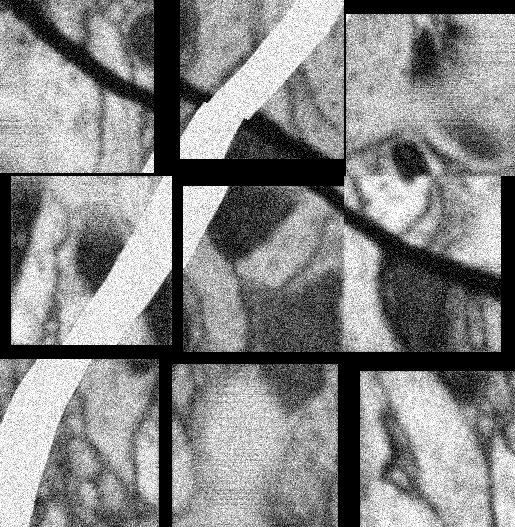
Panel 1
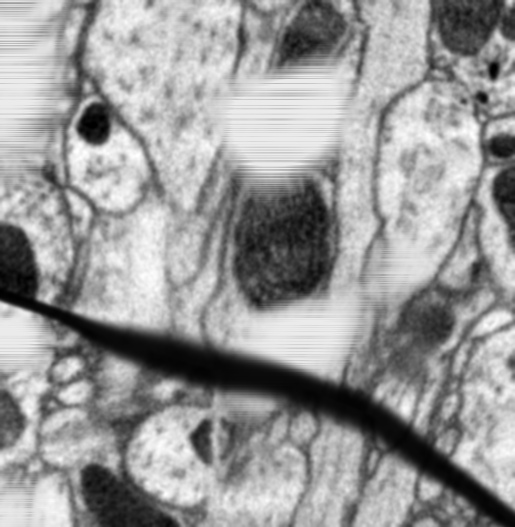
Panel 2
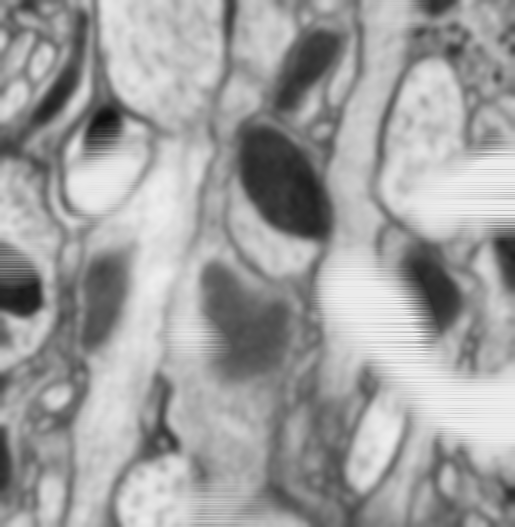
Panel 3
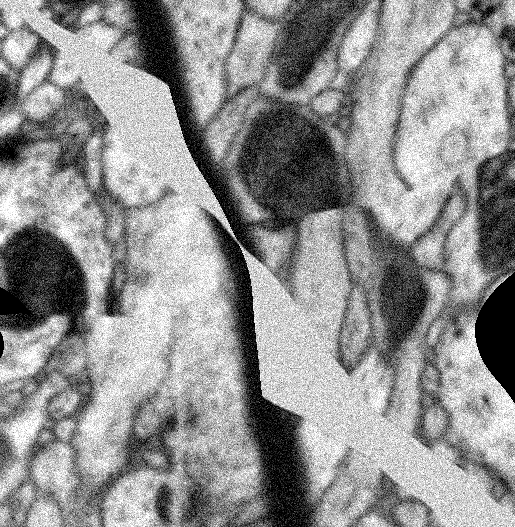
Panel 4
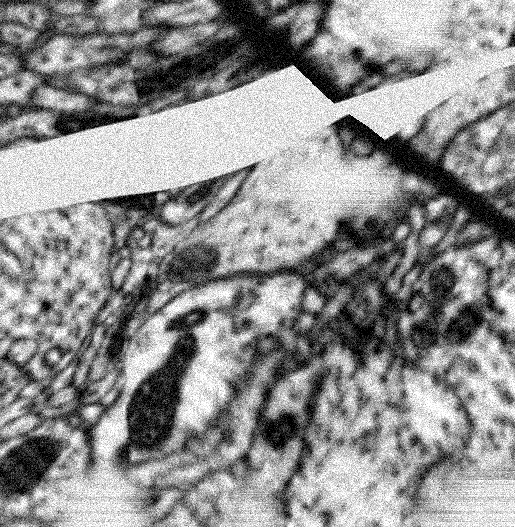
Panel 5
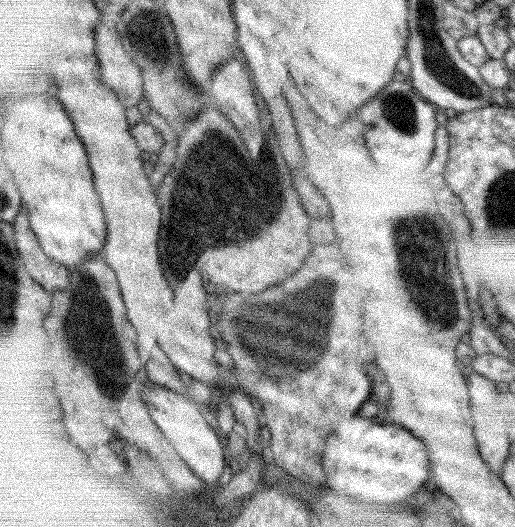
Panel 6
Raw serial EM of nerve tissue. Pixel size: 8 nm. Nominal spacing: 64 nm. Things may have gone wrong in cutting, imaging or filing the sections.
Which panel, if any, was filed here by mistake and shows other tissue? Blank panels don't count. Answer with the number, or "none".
5

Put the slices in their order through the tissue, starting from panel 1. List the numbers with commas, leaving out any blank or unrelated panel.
1, 6, 3, 4, 2

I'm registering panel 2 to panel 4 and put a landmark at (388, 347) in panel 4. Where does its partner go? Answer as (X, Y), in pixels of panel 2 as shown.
(403, 382)

